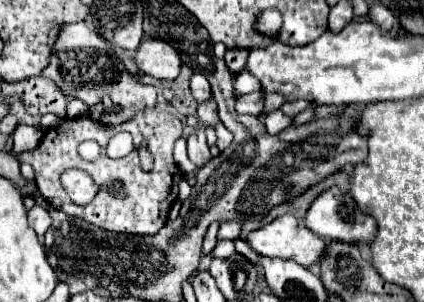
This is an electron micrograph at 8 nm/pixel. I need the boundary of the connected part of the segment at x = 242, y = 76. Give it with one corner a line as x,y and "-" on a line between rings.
243,69
241,73
237,73
233,77
233,89
235,89
235,95
247,95
247,93
253,93
259,89
259,81
251,79
249,73

